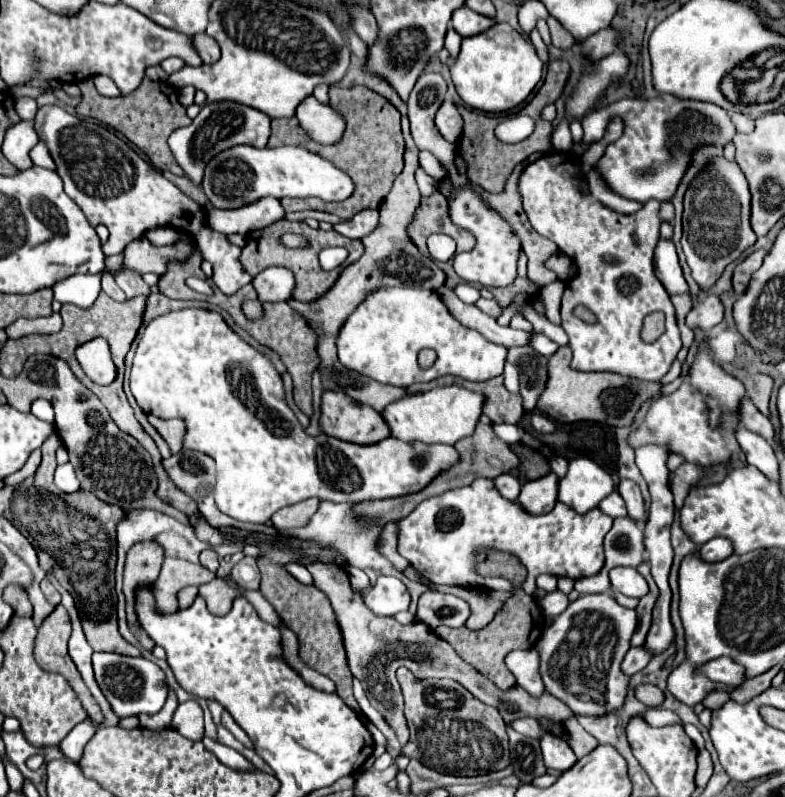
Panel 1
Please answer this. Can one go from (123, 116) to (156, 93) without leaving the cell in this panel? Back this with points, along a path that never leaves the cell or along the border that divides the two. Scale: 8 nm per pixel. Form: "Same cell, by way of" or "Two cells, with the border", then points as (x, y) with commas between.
Same cell, by way of (135, 101)

